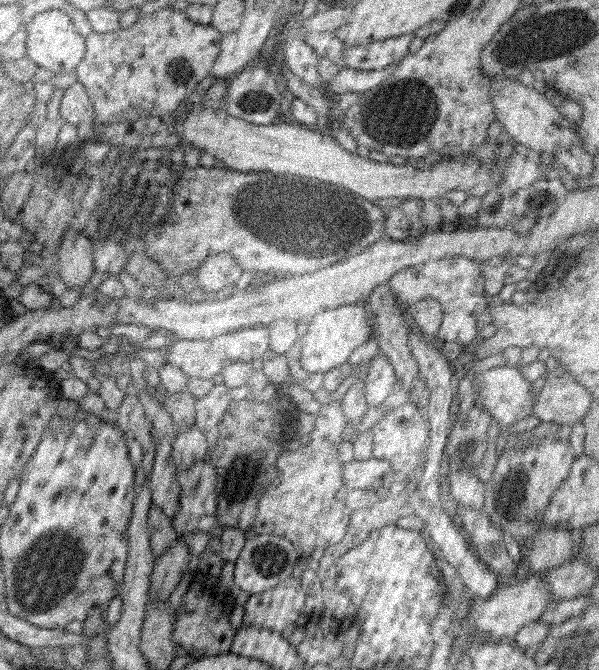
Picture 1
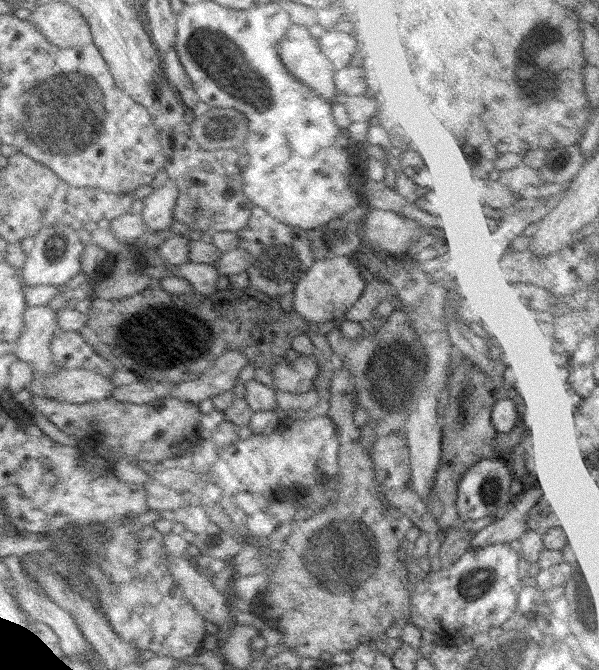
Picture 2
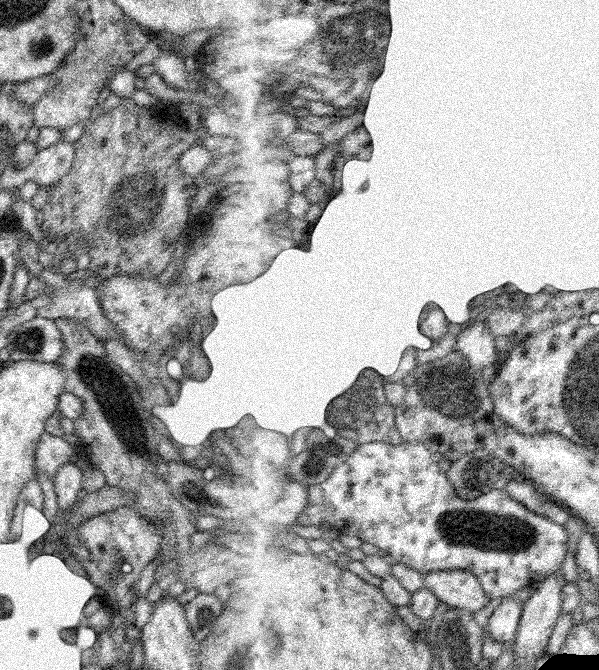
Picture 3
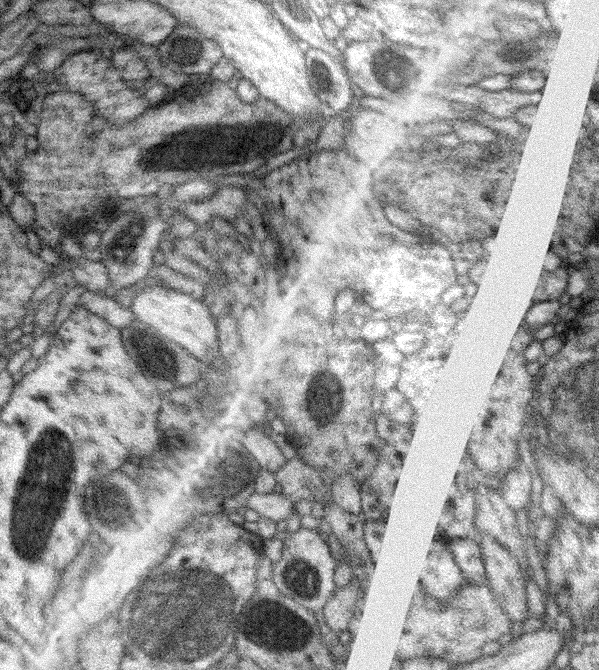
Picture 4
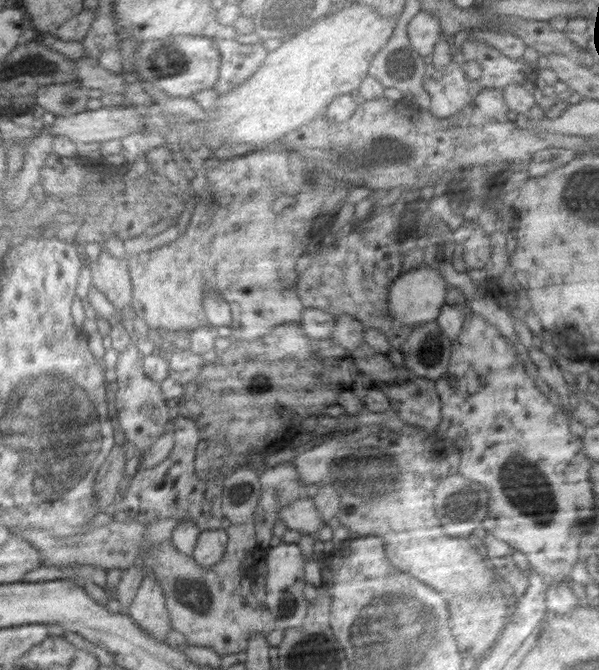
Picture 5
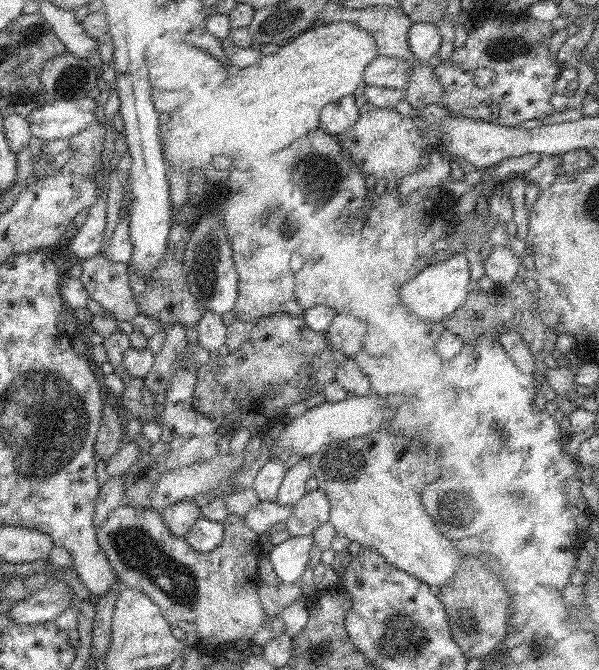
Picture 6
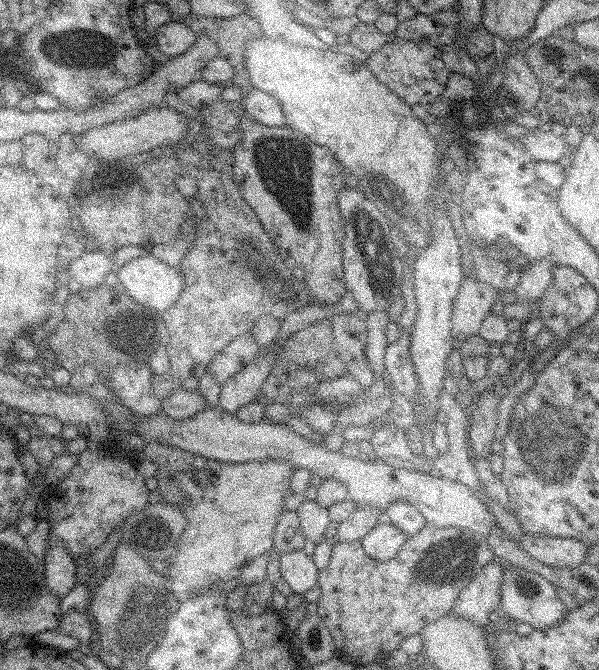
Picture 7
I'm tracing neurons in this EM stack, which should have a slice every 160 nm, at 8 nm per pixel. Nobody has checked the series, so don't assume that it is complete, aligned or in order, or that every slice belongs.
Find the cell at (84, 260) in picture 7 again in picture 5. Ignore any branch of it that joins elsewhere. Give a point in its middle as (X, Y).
(478, 251)

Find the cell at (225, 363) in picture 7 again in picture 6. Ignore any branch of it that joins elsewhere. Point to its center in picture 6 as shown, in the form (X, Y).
(348, 334)

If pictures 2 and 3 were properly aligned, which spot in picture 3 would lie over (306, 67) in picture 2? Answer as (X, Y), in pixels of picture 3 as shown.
(431, 574)

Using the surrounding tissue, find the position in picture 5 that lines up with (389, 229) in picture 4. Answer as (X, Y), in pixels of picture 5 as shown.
(179, 243)

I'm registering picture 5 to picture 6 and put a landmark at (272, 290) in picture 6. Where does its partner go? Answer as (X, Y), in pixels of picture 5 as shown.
(272, 301)

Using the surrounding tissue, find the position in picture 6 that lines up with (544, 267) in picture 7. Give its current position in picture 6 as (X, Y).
(45, 255)

